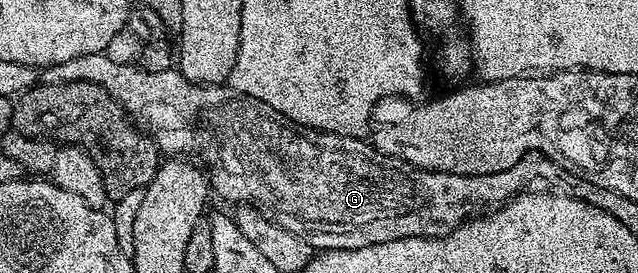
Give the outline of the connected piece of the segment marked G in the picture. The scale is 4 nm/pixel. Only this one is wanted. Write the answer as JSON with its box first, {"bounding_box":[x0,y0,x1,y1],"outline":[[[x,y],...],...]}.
{"bounding_box":[39,52,561,250],"outline":[[[104,52],[95,54],[83,54],[83,58],[71,58],[71,62],[62,64],[52,64],[50,68],[44,69],[39,76],[42,84],[62,84],[63,82],[91,82],[95,86],[101,86],[119,102],[119,106],[129,115],[129,119],[141,129],[145,135],[152,138],[156,144],[158,153],[164,154],[169,158],[189,158],[194,154],[192,152],[206,152],[209,157],[203,163],[204,171],[207,173],[209,182],[214,193],[217,192],[225,200],[239,200],[241,204],[252,204],[252,207],[260,216],[275,222],[275,226],[283,226],[291,234],[301,237],[310,249],[328,250],[338,248],[339,250],[359,250],[363,246],[375,246],[383,242],[391,242],[399,238],[409,238],[411,236],[446,236],[464,224],[466,220],[484,213],[486,210],[500,208],[502,204],[512,200],[519,192],[526,191],[530,186],[537,186],[540,180],[546,180],[546,185],[553,186],[553,183],[560,178],[561,172],[557,169],[558,161],[553,158],[545,158],[540,164],[537,158],[530,159],[528,162],[517,164],[511,170],[499,170],[495,174],[483,174],[482,176],[464,176],[463,174],[447,174],[446,172],[432,172],[426,168],[417,168],[414,164],[403,162],[399,158],[391,158],[379,150],[373,148],[368,139],[361,136],[344,136],[338,132],[323,132],[319,128],[304,128],[302,124],[297,124],[295,120],[290,119],[279,110],[273,108],[269,100],[265,101],[257,94],[240,92],[235,86],[226,86],[225,84],[193,84],[184,76],[176,67],[168,68],[162,72],[152,72],[143,70],[137,64],[124,64],[123,62],[111,62]]]}

